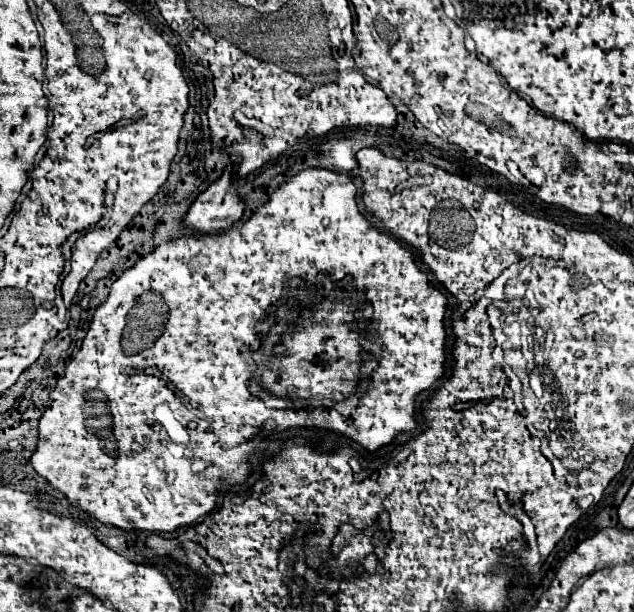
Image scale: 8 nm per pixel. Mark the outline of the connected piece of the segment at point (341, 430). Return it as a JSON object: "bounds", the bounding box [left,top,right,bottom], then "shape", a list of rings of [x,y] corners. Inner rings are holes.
{"bounds":[31,167,447,533],"shape":[[[321,167],[305,169],[277,187],[271,199],[261,205],[249,221],[233,225],[223,233],[195,233],[165,241],[111,285],[107,299],[93,313],[91,327],[79,353],[69,361],[65,375],[51,391],[49,407],[37,425],[37,449],[31,455],[31,465],[53,489],[61,491],[73,507],[85,511],[103,525],[121,531],[173,533],[177,527],[191,525],[201,519],[201,515],[207,515],[215,507],[217,491],[243,485],[249,479],[253,469],[245,455],[251,455],[257,445],[247,443],[263,429],[275,433],[293,427],[325,433],[333,431],[353,439],[371,453],[389,445],[399,433],[415,431],[417,397],[443,377],[447,361],[445,311],[447,297],[433,287],[427,275],[417,267],[413,251],[399,245],[391,235],[375,229],[361,213],[353,179],[347,173],[335,173]],[[345,275],[355,277],[353,289],[365,293],[367,303],[373,305],[375,313],[367,333],[373,341],[379,337],[383,341],[379,365],[367,377],[367,393],[353,411],[353,421],[345,421],[335,409],[329,409],[329,413],[267,409],[257,395],[249,393],[257,363],[251,353],[241,353],[241,345],[247,343],[257,353],[265,351],[265,335],[253,329],[257,321],[265,319],[265,311],[281,301],[283,289],[289,293],[291,277],[307,279],[311,283],[309,289],[313,289],[315,283],[323,287],[329,285],[329,281],[341,281]],[[135,335],[137,353],[127,355],[123,347],[135,347]],[[193,377],[199,379],[199,385],[191,385]],[[105,401],[109,401],[109,411],[113,415],[115,437],[107,437]],[[159,403],[169,405],[173,413],[177,413],[175,419],[187,429],[193,449],[193,469],[191,459],[185,459],[179,444],[161,441],[159,433],[153,431],[153,407]]]}

